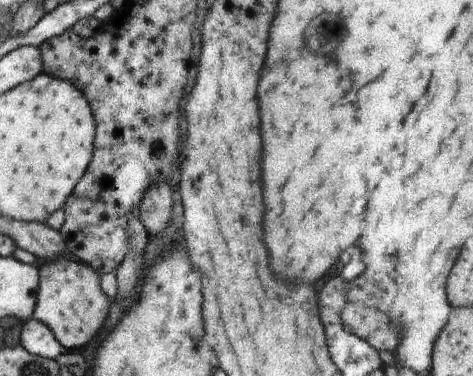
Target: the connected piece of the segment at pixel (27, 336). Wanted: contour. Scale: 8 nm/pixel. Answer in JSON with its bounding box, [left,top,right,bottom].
[22,318,68,360]

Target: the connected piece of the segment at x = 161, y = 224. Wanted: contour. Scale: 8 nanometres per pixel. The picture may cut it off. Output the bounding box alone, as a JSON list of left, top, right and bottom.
[140,179,174,236]

